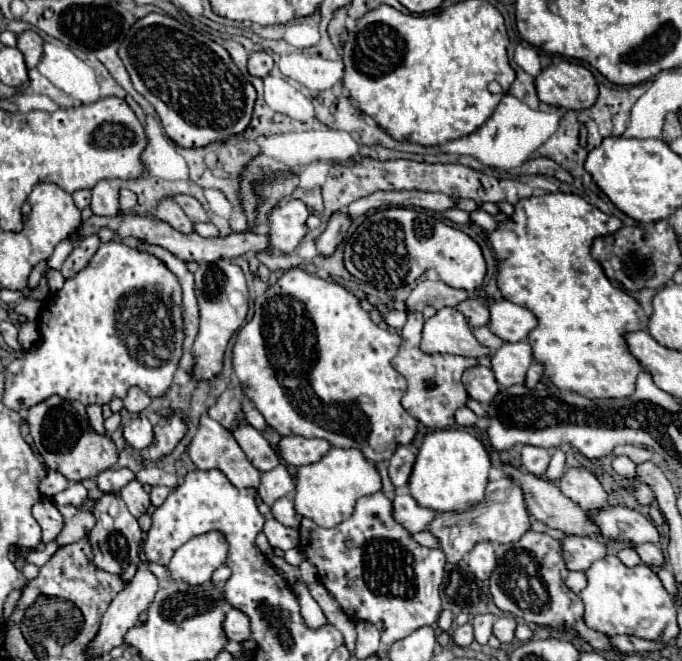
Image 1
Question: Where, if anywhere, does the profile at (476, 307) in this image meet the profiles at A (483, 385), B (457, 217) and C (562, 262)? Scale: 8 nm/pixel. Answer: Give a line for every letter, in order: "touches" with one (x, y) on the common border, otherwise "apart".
A: apart
B: apart
C: apart

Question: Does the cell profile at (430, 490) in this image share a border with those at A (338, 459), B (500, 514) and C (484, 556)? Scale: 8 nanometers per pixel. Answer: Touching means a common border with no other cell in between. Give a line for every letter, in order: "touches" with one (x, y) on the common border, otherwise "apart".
A: apart
B: touches (469, 507)
C: apart

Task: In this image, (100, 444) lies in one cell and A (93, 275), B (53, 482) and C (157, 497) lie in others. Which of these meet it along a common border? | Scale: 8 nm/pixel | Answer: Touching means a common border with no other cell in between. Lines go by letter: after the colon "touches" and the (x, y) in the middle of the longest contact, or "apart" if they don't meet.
A: touches (60, 397)
B: touches (59, 473)
C: apart

